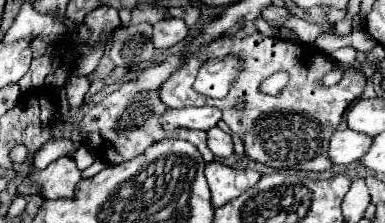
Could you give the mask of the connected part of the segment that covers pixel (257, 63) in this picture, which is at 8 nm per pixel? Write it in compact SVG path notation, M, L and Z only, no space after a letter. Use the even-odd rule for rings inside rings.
M254 32L246 38L222 36L212 42L212 50L202 52L204 58L226 58L230 54L238 56L242 62L242 70L232 84L226 98L216 100L196 94L192 90L196 70L200 68L200 58L188 58L188 64L172 74L160 90L160 98L168 108L186 108L186 106L216 106L222 110L222 120L230 126L234 134L238 134L244 142L244 154L256 162L268 164L272 168L294 168L294 170L310 170L323 172L332 166L328 162L328 142L330 136L336 132L344 110L348 104L358 98L366 88L366 74L348 64L340 64L318 50L314 44L298 44L294 40L280 40L266 36L262 32ZM342 68L344 76L334 86L324 86L322 78L334 70ZM274 72L288 72L292 84L288 90L280 92L276 98L264 96L258 92L258 86L264 78ZM244 102L242 110L236 110L236 104Z

